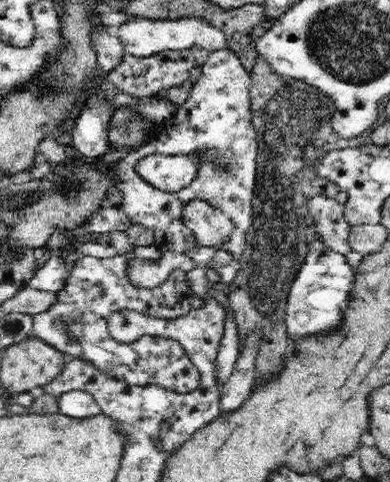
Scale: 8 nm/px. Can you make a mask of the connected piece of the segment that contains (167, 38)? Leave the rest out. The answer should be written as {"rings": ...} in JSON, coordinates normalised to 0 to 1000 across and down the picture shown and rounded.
{"rings":[[[474,33],[456,41],[333,39],[292,64],[313,85],[318,106],[346,118],[387,118],[410,106],[485,108],[495,93],[510,93],[533,108],[582,98],[585,87],[569,60],[536,50],[515,35]]]}

